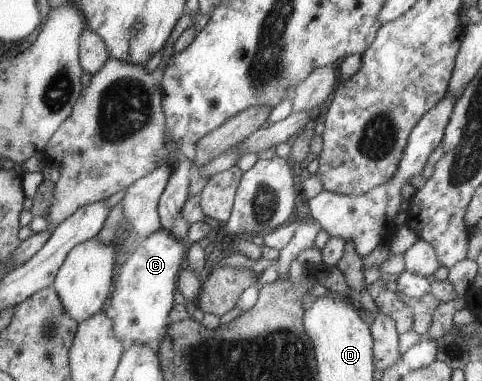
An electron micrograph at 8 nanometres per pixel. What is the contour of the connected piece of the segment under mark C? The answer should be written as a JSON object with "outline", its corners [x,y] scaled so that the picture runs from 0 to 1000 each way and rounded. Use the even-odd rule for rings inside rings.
{"outline":[[[330,598],[297,633],[272,640],[272,667],[243,698],[232,735],[232,766],[220,803],[234,808],[239,824],[228,837],[237,887],[266,919],[274,906],[309,906],[322,929],[344,887],[353,861],[353,816],[361,803],[365,735],[382,696],[388,643],[369,635],[342,604]]]}

